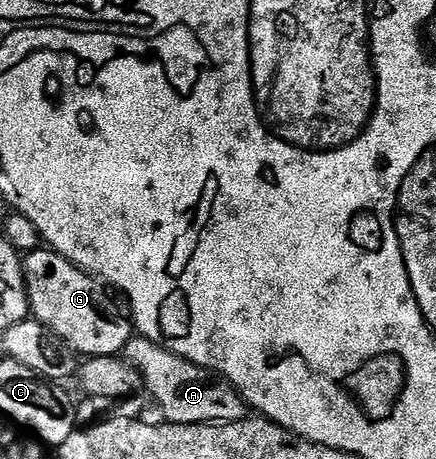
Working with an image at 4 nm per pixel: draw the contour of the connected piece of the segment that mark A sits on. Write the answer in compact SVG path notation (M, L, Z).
M134 337L130 339L123 352L124 358L128 359L134 367L140 371L145 380L147 391L155 398L161 399L161 403L170 411L172 422L175 423L234 423L246 418L247 404L241 394L237 392L237 387L230 381L218 375L216 371L208 371L206 367L195 365L187 361L182 355L176 355L159 343L152 343L150 339L144 337Z

